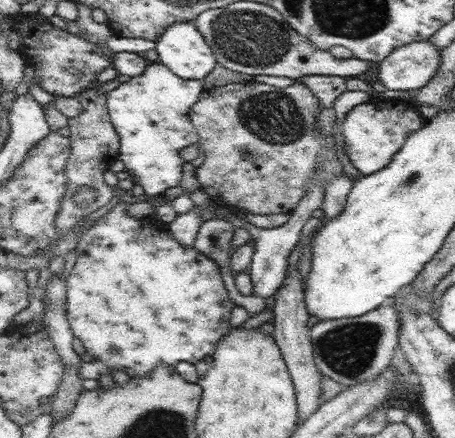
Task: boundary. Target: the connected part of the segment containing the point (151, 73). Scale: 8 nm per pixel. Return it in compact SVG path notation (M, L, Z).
M156 61L150 64L141 76L134 76L129 82L124 82L105 94L110 119L120 138L118 159L124 162L124 176L131 177L133 183L142 186L148 196L160 196L162 191L168 188L181 186L184 159L180 157L180 151L198 142L190 112L199 100L204 85L203 79L185 80L176 76L164 64Z

